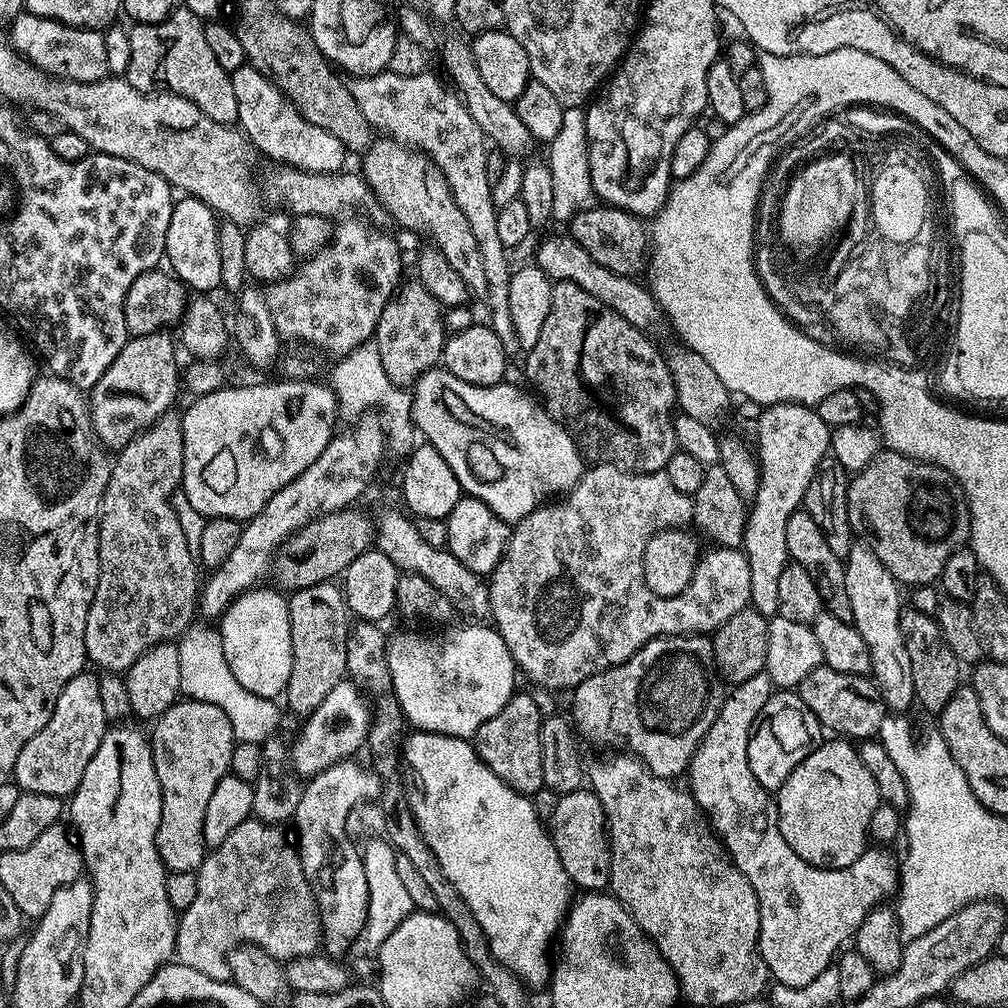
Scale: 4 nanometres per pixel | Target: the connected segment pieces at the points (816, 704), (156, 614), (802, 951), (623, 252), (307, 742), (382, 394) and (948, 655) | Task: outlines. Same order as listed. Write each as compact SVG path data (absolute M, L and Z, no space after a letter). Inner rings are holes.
M827 666L810 670L810 674L802 678L798 694L802 702L810 706L814 718L818 718L821 729L828 731L829 728L832 731L829 733L839 734L856 742L875 737L886 715L884 701L880 699L880 689L868 676L842 674L842 670Z
M175 411L164 412L145 432L138 433L126 447L115 453L112 461L112 473L110 482L106 486L106 494L102 498L100 507L100 573L98 574L98 586L94 590L94 602L90 602L90 614L86 614L86 654L91 663L104 668L108 674L123 674L127 672L146 650L150 650L159 644L175 641L184 635L189 628L193 627L192 615L198 612L198 580L196 584L196 568L198 569L197 557L190 550L186 542L186 534L182 534L182 526L178 522L178 514L172 505L172 496L181 487L184 478L184 439L182 438L182 426L180 416Z
M761 674L754 678L746 678L746 682L735 685L725 695L718 718L714 718L714 726L710 726L710 730L696 747L692 761L688 763L686 781L688 780L687 787L692 797L696 799L696 805L707 816L713 832L720 837L728 855L732 857L738 870L742 870L750 886L754 886L760 907L760 957L766 962L769 977L777 984L802 987L808 982L813 982L818 974L834 964L838 953L847 945L844 943L847 940L849 943L855 937L858 926L862 926L866 914L881 907L887 901L884 899L897 891L898 860L883 847L872 846L850 866L819 868L798 858L798 854L790 850L786 838L782 838L773 793L763 788L758 778L754 778L748 757L748 739L752 727L773 691L774 685L770 677Z
M595 205L577 212L568 222L568 232L596 262L616 274L635 277L646 268L650 256L650 232L641 217L611 206Z
M345 678L322 698L321 704L303 721L296 741L290 744L292 769L301 778L311 778L322 774L340 760L355 757L359 748L365 747L368 731L372 725L373 709L367 695L351 679Z
M369 342L358 346L350 354L339 357L332 368L330 387L336 396L336 407L339 415L359 418L378 410L382 417L382 425L386 433L386 448L401 458L407 457L418 444L418 433L412 422L412 398L405 389L390 382L386 378L386 370L382 370L382 358L378 354L378 346ZM380 408L380 409L376 409Z
M901 607L900 625L902 638L906 642L906 650L910 653L910 671L914 674L915 703L921 704L926 711L939 714L950 702L957 688L961 687L960 671L962 665L956 655L946 646L942 638L942 630L936 623L935 615L919 612L916 608Z

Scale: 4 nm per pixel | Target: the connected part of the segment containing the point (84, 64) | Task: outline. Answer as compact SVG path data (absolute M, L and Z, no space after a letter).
M25 10L11 21L10 39L31 64L38 66L49 76L92 84L95 80L105 79L109 75L103 31L94 28L75 28Z

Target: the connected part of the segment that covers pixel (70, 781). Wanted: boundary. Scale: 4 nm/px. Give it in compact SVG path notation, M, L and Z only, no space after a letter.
M79 672L66 682L66 686L62 686L62 694L58 694L58 702L54 702L50 722L46 722L46 726L42 726L26 746L22 746L22 754L18 754L14 769L14 782L23 791L68 798L78 790L78 782L82 782L82 774L86 774L86 765L90 758L94 758L98 742L102 742L110 727L98 694L100 676L91 676L90 672Z

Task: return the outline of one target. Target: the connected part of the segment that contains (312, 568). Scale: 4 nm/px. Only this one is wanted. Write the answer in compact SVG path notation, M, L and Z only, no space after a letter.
M359 507L343 508L326 514L293 534L280 549L274 561L274 577L281 589L309 588L335 581L363 552L373 547L376 525L373 517L359 512Z

